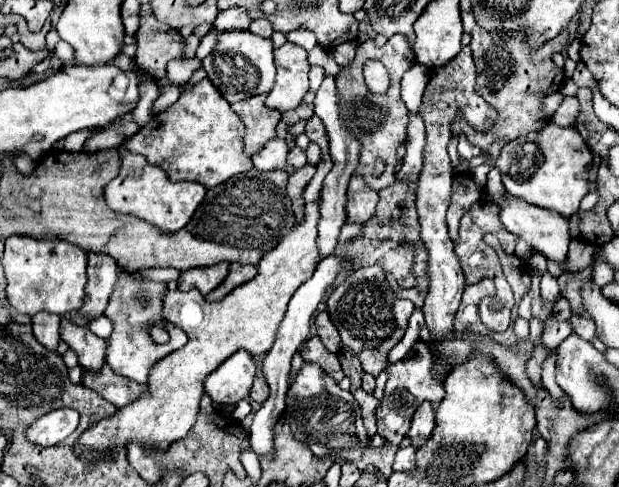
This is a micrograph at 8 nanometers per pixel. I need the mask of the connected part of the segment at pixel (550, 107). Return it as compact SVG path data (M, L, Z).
M560 91L550 93L550 95L544 97L544 113L546 113L546 119L550 119L550 117L556 113L556 109L558 109L560 103L562 103L562 99L564 99L564 95L562 95Z

